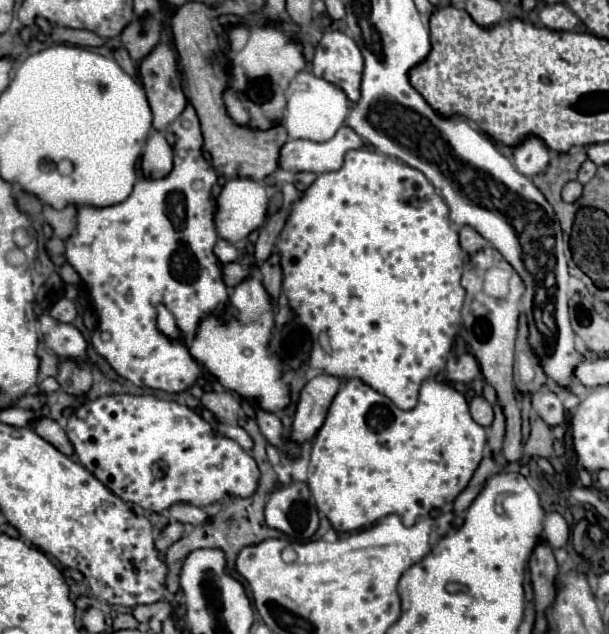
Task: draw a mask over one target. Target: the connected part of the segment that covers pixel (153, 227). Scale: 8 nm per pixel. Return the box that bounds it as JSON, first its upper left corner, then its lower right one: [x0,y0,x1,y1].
[66,105,228,393]

